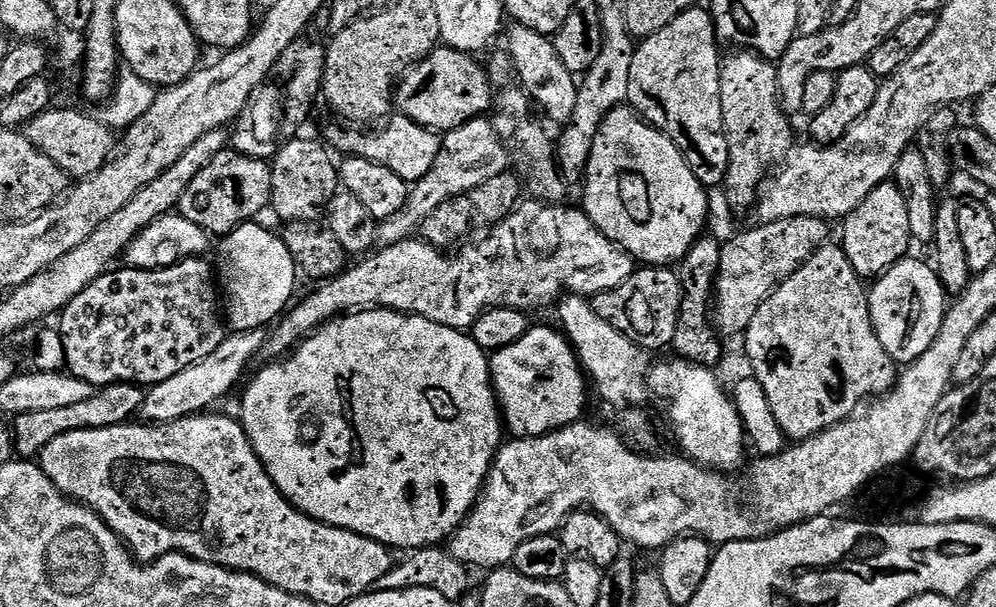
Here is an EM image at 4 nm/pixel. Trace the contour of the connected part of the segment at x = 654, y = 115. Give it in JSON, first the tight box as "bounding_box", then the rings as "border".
{"bounding_box":[626,6,724,162],"border":[[[688,6],[688,16],[682,16],[680,14],[680,20],[676,20],[676,24],[672,24],[672,28],[668,28],[668,32],[660,32],[660,36],[656,36],[656,40],[649,40],[646,35],[644,38],[648,44],[644,44],[644,48],[641,48],[636,44],[640,50],[640,56],[636,57],[636,72],[632,72],[632,93],[626,96],[627,103],[636,110],[648,121],[649,124],[657,126],[661,131],[667,133],[676,144],[677,148],[688,157],[689,161],[697,162],[696,160],[716,160],[721,159],[722,151],[724,147],[724,123],[722,122],[722,102],[720,101],[720,62],[722,59],[722,52],[716,49],[716,30],[712,26],[712,20],[714,16],[711,11],[708,12],[704,8],[698,8],[698,6]]]}

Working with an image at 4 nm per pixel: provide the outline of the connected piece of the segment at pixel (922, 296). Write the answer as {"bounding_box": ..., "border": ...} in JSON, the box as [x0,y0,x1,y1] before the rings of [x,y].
{"bounding_box":[867,260,946,348],"border":[[[899,260],[889,263],[867,289],[868,313],[872,324],[881,340],[890,348],[895,347],[895,344],[906,343],[915,332],[928,332],[932,327],[935,329],[941,323],[939,320],[944,314],[944,296],[946,297],[946,289],[931,263]]]}

